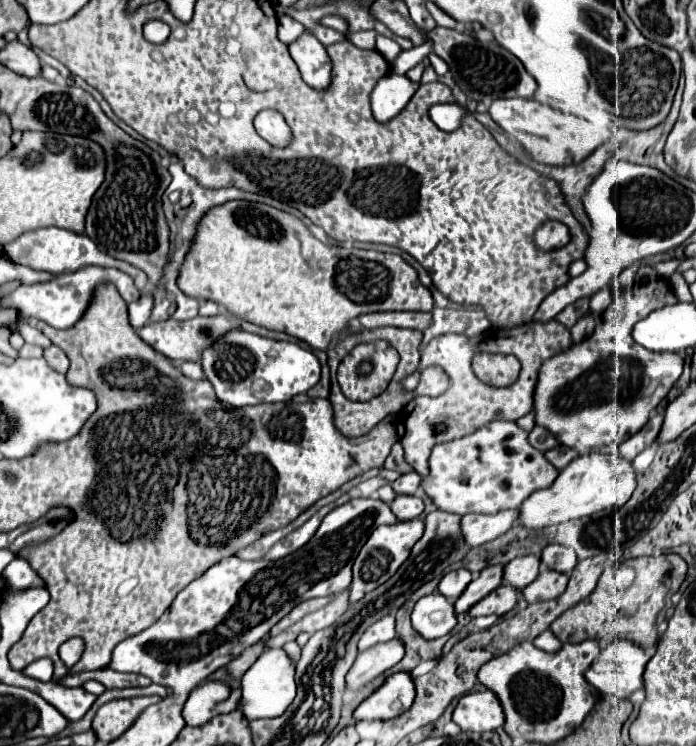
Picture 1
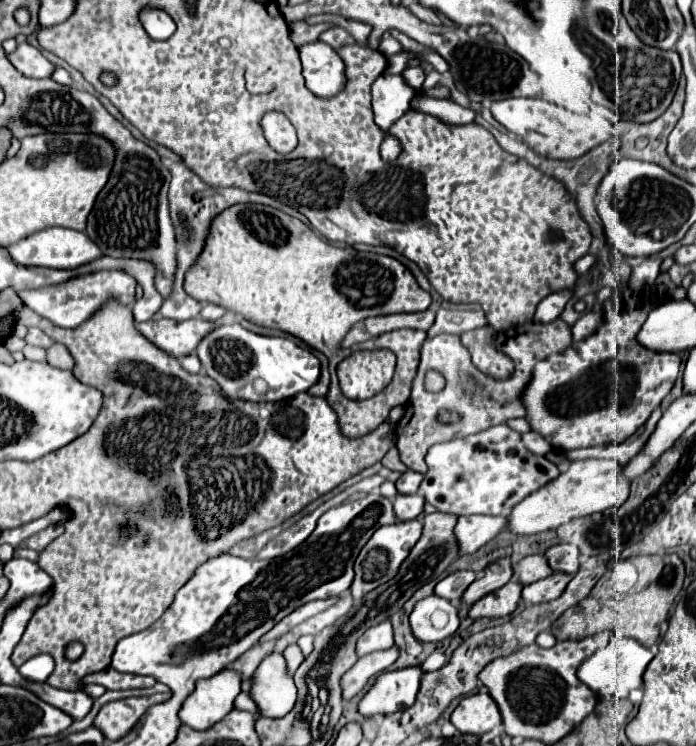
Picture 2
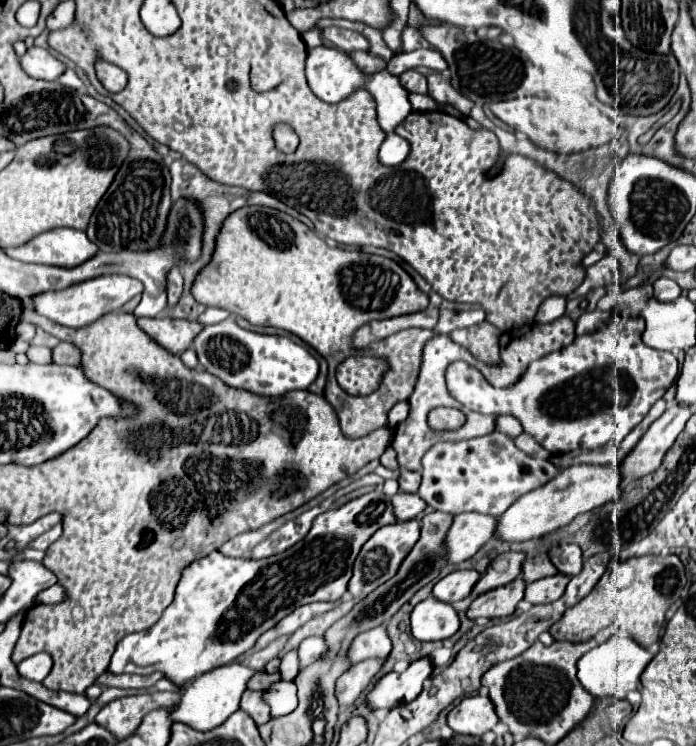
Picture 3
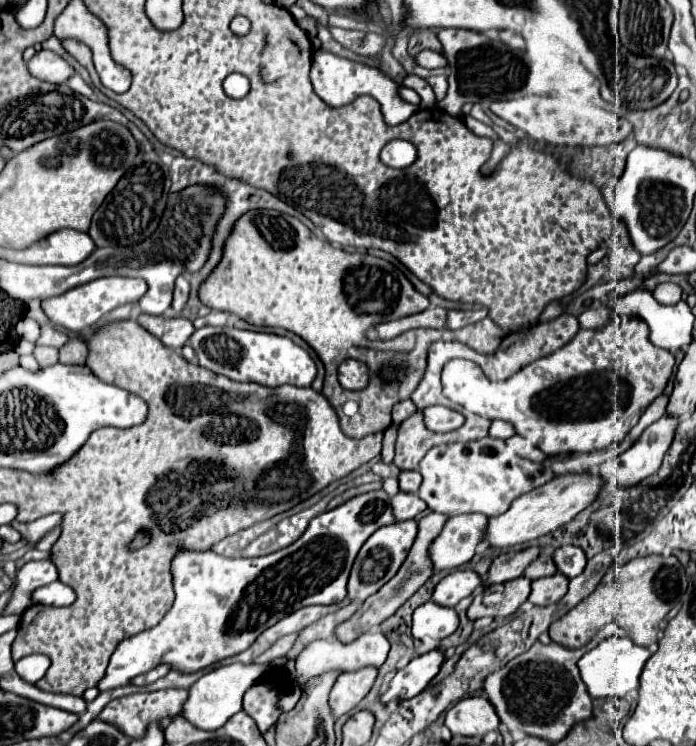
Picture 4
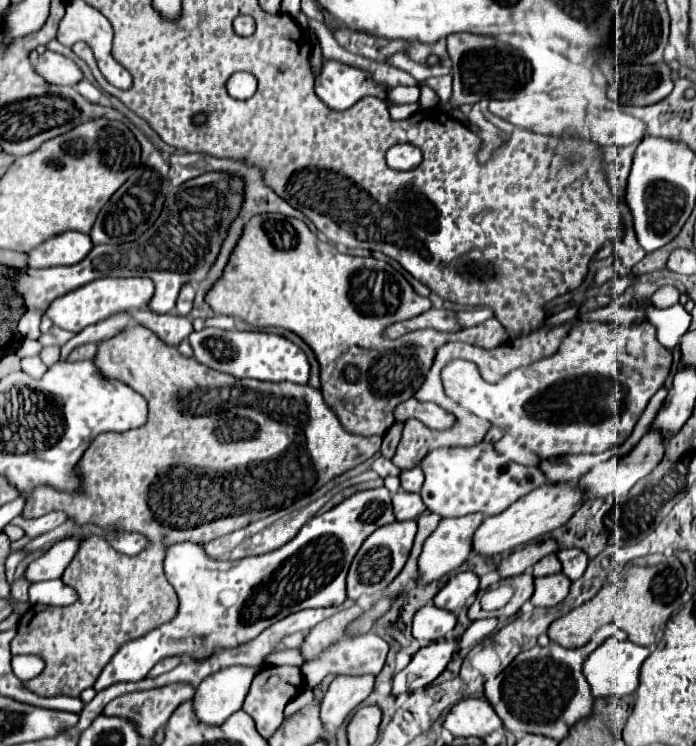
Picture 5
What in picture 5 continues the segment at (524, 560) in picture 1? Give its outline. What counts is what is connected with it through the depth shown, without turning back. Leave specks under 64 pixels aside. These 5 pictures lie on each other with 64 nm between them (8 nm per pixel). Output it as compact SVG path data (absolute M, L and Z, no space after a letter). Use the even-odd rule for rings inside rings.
M548 554L532 566L532 576L536 576L536 578L538 576L550 576L550 574L558 574L560 570L562 568L560 568L560 562L556 560L556 554Z

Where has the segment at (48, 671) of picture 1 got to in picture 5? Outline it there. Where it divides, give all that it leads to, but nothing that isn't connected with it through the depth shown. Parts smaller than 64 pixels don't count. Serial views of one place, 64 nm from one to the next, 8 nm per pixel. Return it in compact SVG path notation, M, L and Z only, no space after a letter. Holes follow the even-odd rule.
M14 656L12 670L20 680L32 680L44 670L44 660L40 656Z

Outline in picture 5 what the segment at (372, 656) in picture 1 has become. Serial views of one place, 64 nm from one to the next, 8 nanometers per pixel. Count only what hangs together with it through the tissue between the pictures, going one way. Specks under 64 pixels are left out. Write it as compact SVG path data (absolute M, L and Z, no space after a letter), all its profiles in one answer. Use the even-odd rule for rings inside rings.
M336 676L322 702L322 720L330 730L336 730L344 718L372 692L374 676Z

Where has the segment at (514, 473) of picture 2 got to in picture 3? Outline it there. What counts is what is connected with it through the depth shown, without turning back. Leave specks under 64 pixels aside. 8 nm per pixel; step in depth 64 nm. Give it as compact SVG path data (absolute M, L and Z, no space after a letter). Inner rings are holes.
M498 430L462 442L438 442L422 460L422 484L418 494L434 510L446 514L478 512L502 516L518 496L550 482L560 470L550 460L538 460L516 448L514 438Z

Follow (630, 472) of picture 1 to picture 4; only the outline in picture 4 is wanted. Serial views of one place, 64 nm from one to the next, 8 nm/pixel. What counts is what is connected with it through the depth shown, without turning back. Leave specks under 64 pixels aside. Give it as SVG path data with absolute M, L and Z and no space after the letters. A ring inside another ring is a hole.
M584 472L584 474L554 476L548 484L534 488L528 494L522 494L520 498L516 498L504 514L490 518L484 540L490 546L502 548L502 546L514 546L514 544L522 544L522 542L540 538L544 534L550 534L556 528L568 524L578 512L594 504L602 490L604 490L604 478L600 474Z

